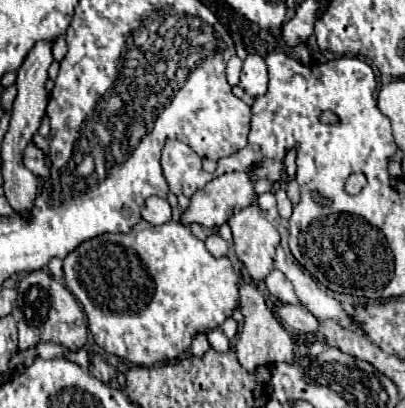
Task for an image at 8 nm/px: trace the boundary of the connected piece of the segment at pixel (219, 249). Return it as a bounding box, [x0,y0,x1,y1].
[205,235,229,257]

